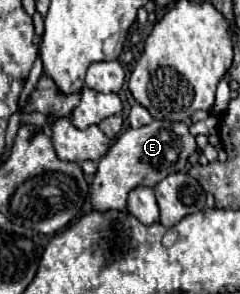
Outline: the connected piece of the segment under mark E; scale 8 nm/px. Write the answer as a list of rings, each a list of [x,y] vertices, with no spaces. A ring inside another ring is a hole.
[[[154,120],[142,128],[128,128],[98,162],[98,172],[90,186],[94,208],[126,208],[126,196],[136,186],[156,186],[168,174],[186,168],[196,140],[184,122]]]

